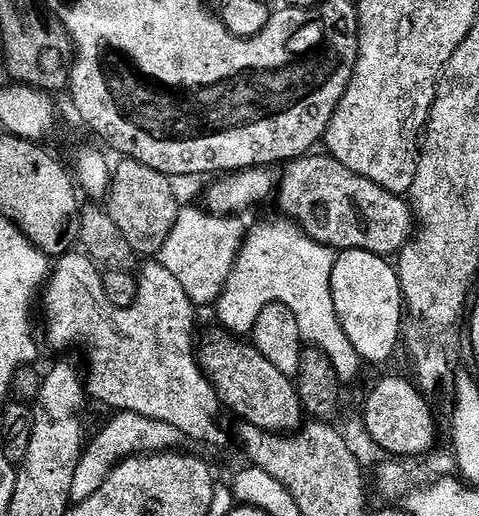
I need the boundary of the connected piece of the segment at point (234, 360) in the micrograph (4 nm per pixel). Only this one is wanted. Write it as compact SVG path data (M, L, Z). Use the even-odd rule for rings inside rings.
M223 336L219 340L212 339L205 344L203 342L197 352L200 369L215 388L221 406L225 410L230 409L234 414L256 427L255 430L277 433L295 432L304 421L302 403L295 382L291 378L282 375L264 355L256 350L255 346L247 344L244 346L238 342L241 340L237 338Z

